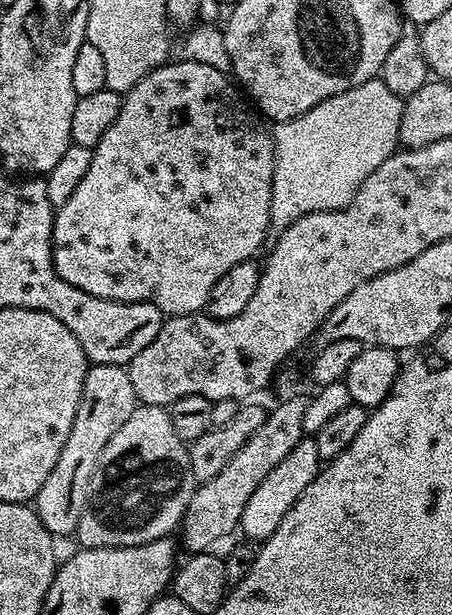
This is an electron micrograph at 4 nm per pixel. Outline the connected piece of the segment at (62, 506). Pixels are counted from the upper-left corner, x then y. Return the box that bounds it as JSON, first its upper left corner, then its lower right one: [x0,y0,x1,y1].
[33,363,136,536]

